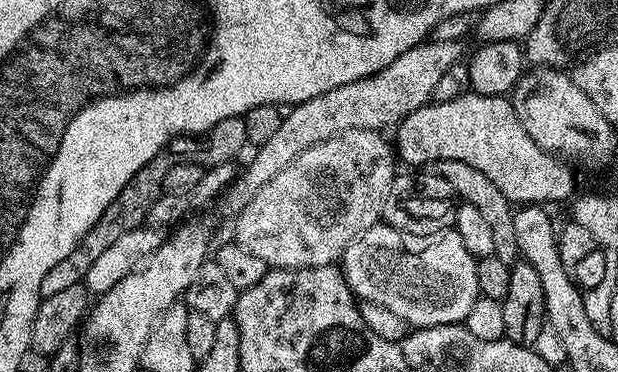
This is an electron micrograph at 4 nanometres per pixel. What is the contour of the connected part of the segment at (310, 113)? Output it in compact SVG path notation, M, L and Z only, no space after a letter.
M426 40L415 48L403 52L396 60L391 60L387 68L367 76L363 80L351 80L351 84L343 84L340 88L331 88L331 92L323 92L323 96L315 96L315 100L307 100L292 107L282 117L279 132L275 132L272 140L267 144L256 147L252 151L253 159L249 167L234 179L231 186L224 193L223 202L233 216L240 214L241 209L253 199L255 192L267 184L267 180L279 176L295 156L307 152L315 144L323 140L331 140L331 136L342 134L348 130L375 130L385 132L396 127L411 112L421 106L429 105L435 84L439 84L447 68L451 64L462 61L466 57L467 49L464 41Z

